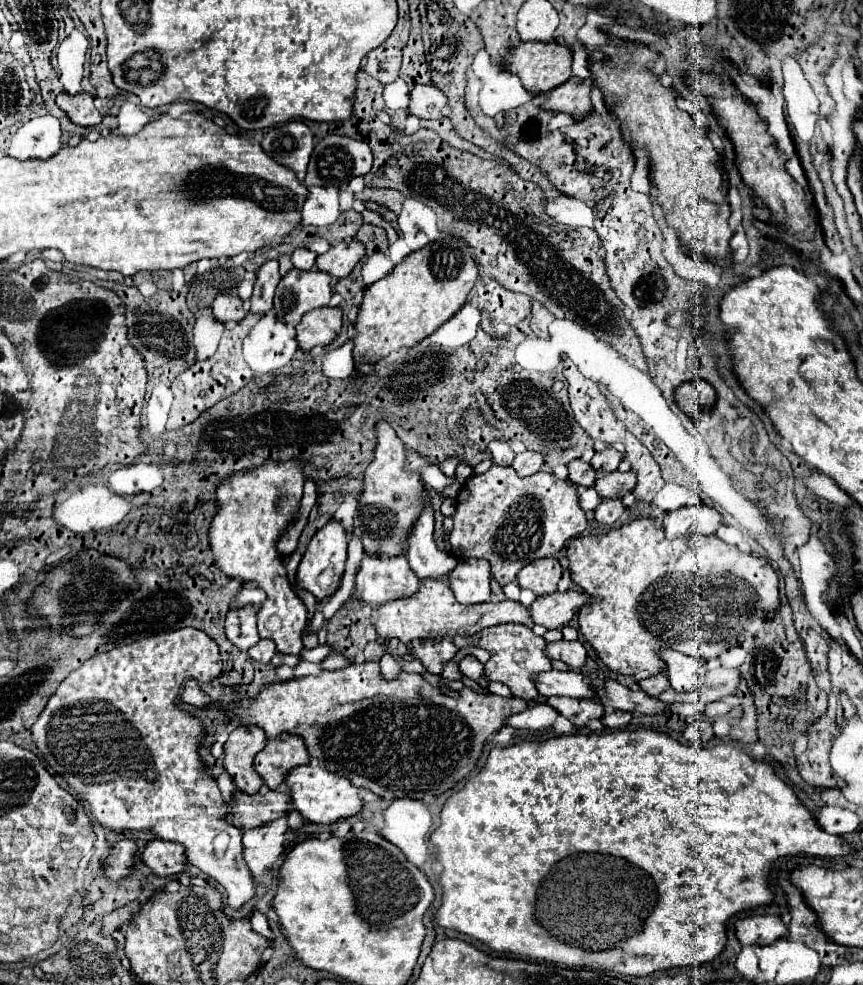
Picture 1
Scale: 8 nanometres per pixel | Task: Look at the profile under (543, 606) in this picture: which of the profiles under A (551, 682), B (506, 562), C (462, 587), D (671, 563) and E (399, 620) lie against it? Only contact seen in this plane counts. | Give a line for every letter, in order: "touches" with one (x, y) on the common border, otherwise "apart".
A: apart
B: apart
C: apart
D: touches (586, 601)
E: touches (529, 614)

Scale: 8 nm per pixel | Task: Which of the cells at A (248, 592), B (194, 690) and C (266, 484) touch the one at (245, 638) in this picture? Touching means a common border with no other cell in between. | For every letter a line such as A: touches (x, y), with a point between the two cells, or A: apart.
A: touches (245, 604)
B: apart
C: touches (256, 624)

